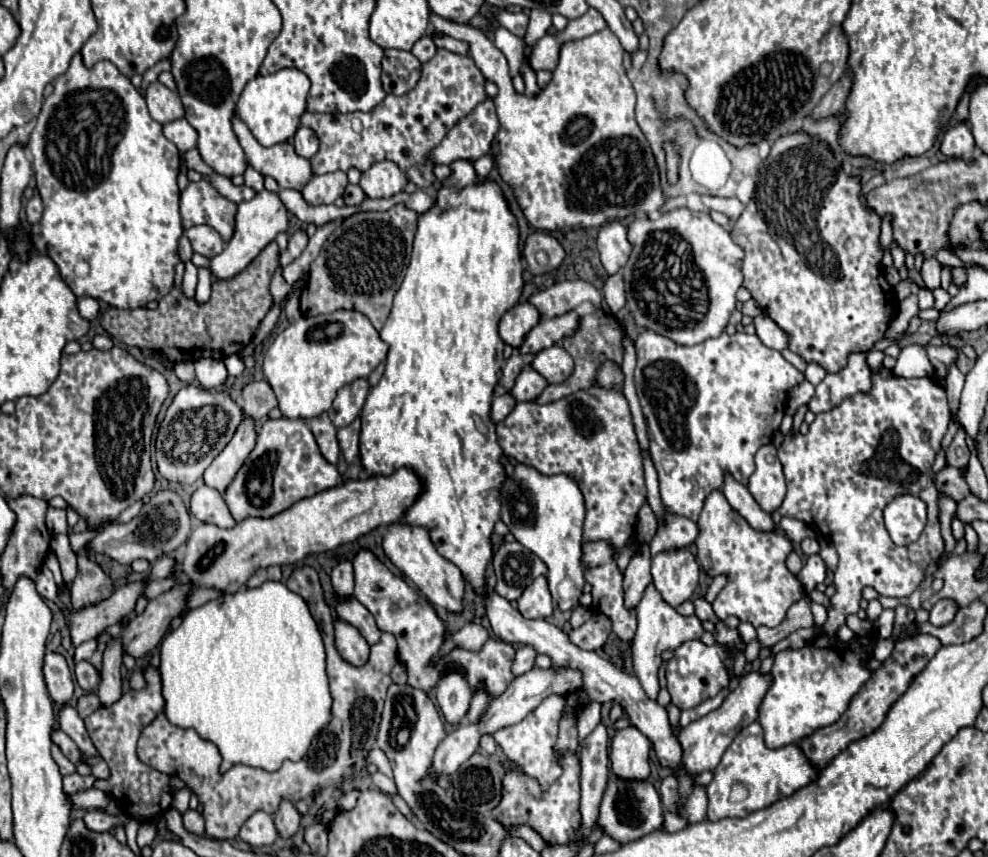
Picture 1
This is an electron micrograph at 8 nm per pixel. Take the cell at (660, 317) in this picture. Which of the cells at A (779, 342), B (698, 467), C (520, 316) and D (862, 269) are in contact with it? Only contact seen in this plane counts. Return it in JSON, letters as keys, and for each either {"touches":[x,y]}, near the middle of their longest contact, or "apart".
{"A":"apart","B":{"touches":[682,344]},"C":"apart","D":{"touches":[743,256]}}

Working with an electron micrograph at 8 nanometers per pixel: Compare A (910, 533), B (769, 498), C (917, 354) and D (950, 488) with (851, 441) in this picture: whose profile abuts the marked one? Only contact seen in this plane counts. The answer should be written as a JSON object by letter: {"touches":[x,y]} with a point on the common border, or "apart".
{"A":{"touches":[924,525]},"B":{"touches":[783,477]},"C":{"touches":[909,377]},"D":{"touches":[935,485]}}

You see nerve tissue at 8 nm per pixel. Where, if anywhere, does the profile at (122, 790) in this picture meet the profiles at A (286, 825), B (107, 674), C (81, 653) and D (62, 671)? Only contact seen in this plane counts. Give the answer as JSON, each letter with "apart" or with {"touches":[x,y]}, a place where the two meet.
{"A":"apart","B":{"touches":[113,702]},"C":"apart","D":"apart"}

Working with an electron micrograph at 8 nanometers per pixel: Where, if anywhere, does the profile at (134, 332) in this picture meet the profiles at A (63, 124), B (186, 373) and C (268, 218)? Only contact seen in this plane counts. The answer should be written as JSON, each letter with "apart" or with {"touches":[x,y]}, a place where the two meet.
{"A":{"touches":[127,308]},"B":{"touches":[183,360]},"C":{"touches":[245,266]}}

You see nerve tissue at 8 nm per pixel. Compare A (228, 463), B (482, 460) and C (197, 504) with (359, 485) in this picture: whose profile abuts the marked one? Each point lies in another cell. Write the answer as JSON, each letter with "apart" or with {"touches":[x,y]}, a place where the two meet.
{"A":"apart","B":{"touches":[395,470]},"C":{"touches":[215,524]}}

